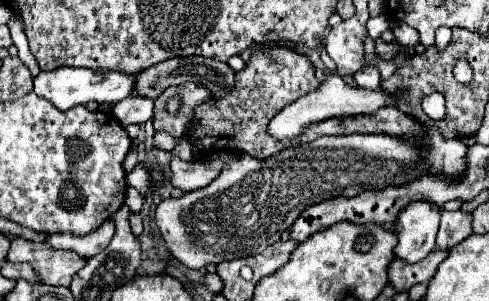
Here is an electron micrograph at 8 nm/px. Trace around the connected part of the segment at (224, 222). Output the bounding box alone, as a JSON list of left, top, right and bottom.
[155,128,467,270]

